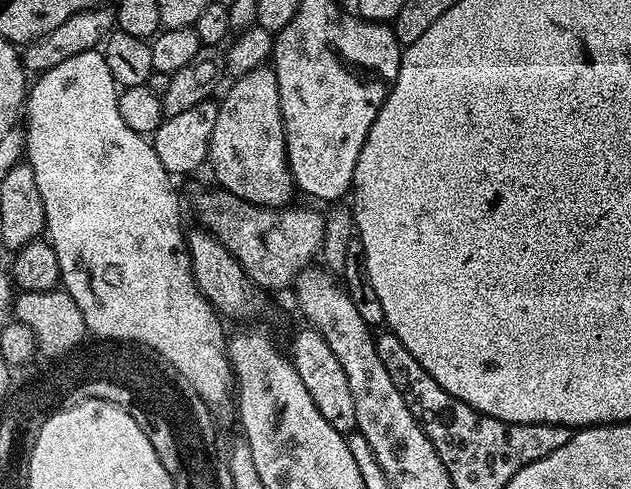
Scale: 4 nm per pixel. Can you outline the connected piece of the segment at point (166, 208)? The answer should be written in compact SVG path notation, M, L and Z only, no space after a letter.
M93 50L74 54L74 58L66 58L66 62L54 66L54 70L46 70L35 77L34 83L26 93L22 105L22 124L24 127L24 147L26 149L26 163L34 170L34 179L38 182L38 194L42 194L44 207L44 226L46 239L52 245L54 254L58 254L60 267L60 283L63 290L72 296L78 304L78 309L85 319L87 331L92 336L101 335L104 339L115 337L136 336L136 340L145 340L148 344L156 344L160 352L168 352L169 358L176 360L180 372L192 376L192 384L208 396L207 400L216 400L221 406L227 405L234 396L234 381L232 379L232 365L228 363L228 340L221 317L211 302L200 293L200 287L194 282L194 274L188 257L186 243L186 228L180 225L180 196L176 193L174 177L171 172L158 162L158 154L152 149L149 137L139 136L126 121L122 114L118 114L118 98L120 92L116 79L110 74L110 66L106 66L103 51Z

